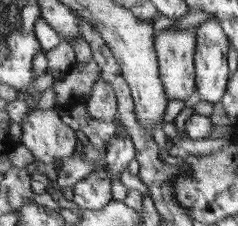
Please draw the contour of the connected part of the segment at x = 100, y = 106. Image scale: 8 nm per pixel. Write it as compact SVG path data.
M100 76L98 82L94 84L88 109L90 115L96 119L107 122L114 122L118 119L119 105L116 90L103 76Z

